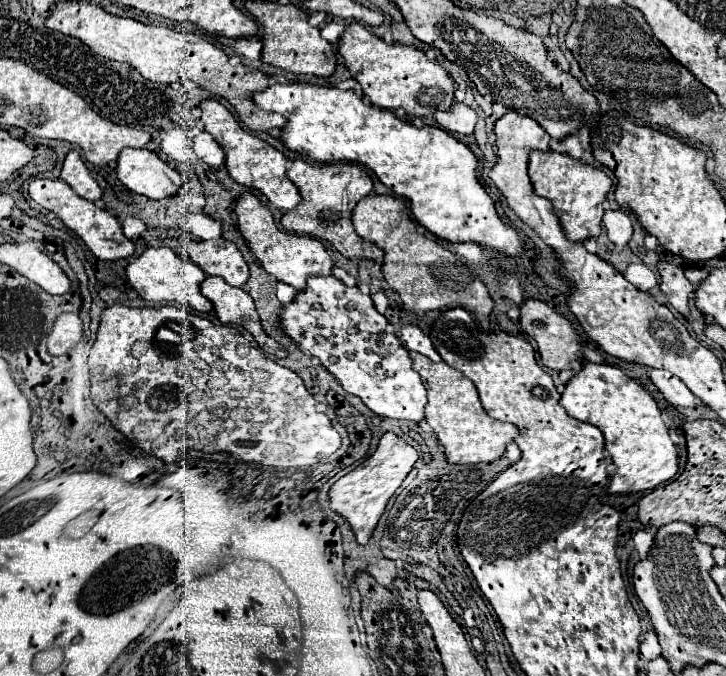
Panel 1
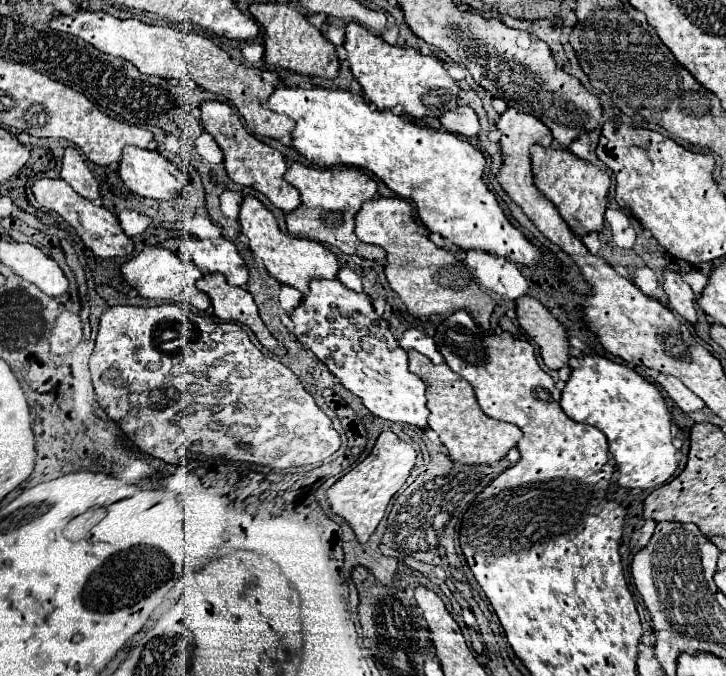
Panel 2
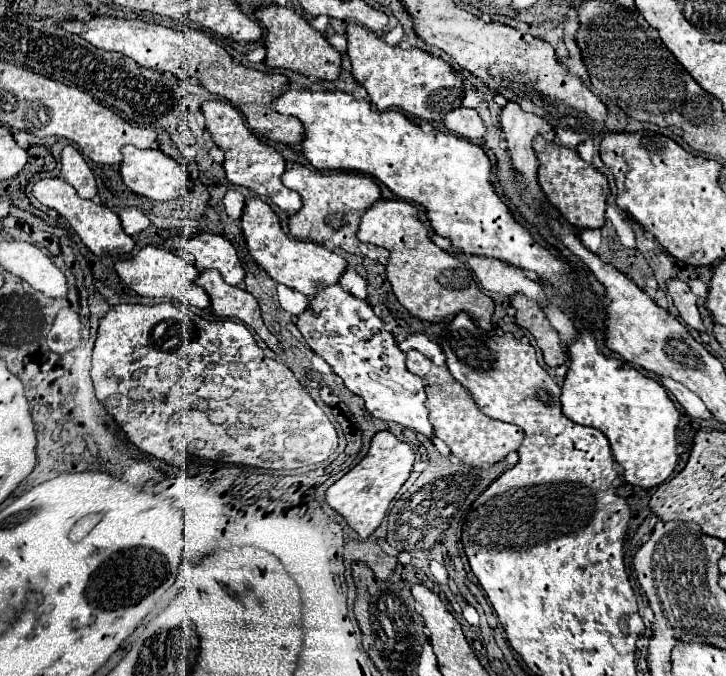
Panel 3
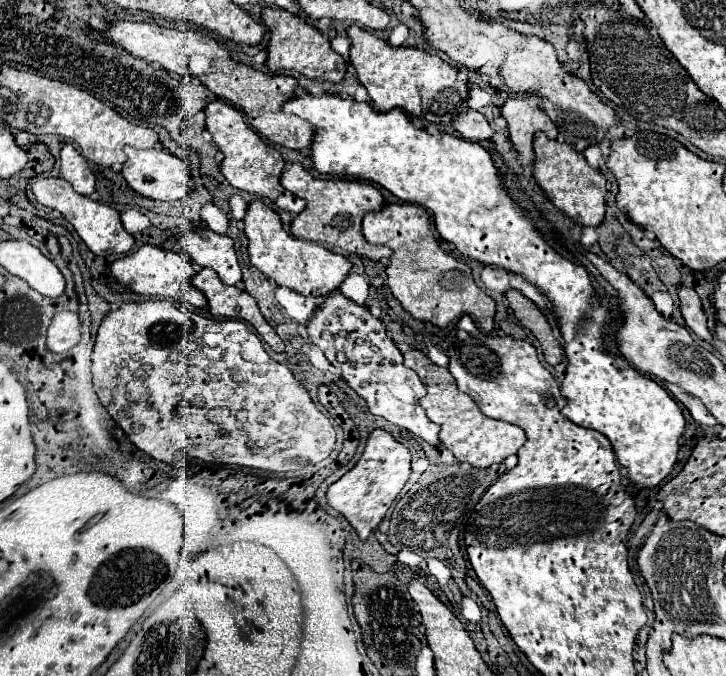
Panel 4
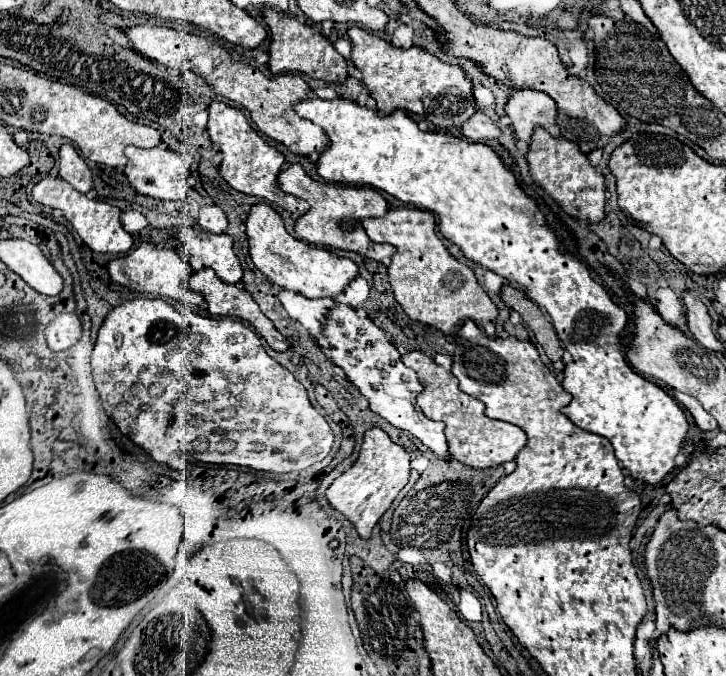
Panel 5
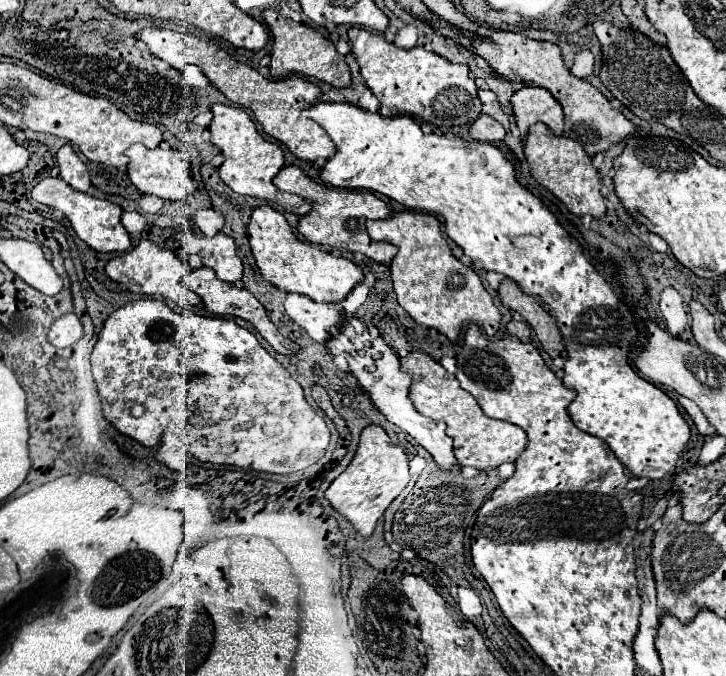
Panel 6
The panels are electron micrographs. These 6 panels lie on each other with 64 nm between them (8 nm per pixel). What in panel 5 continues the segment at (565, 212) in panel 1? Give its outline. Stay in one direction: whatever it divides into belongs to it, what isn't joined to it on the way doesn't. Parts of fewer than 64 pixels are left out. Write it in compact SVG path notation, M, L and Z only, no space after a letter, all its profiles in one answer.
M534 128L526 158L530 164L532 180L538 186L542 186L562 206L566 214L590 222L600 222L604 218L604 204L606 204L604 176L592 168L588 156L582 154L574 142L566 138L554 138L546 130Z

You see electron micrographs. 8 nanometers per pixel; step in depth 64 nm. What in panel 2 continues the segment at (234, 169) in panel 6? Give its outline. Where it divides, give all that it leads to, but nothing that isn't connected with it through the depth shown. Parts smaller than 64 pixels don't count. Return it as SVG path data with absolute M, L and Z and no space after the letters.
M206 100L206 102L200 104L200 110L202 110L204 130L214 136L214 140L218 142L218 146L224 152L224 166L226 166L226 172L228 172L230 180L236 182L236 184L242 184L242 186L248 186L248 188L254 188L254 190L262 192L276 208L280 208L284 212L296 210L300 206L300 194L294 186L286 184L284 178L282 178L286 168L288 168L284 156L276 148L256 140L244 128L242 120L230 108L230 104L216 102L216 100Z

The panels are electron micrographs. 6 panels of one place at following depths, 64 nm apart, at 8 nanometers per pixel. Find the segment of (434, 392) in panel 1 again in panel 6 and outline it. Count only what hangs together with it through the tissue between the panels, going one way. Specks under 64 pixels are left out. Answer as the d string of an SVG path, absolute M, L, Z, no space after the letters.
M410 352L406 358L400 360L400 364L402 372L412 376L410 400L414 408L432 420L446 422L446 434L454 440L454 454L460 466L472 466L476 470L498 468L504 462L516 462L516 458L524 452L528 444L526 432L510 422L500 422L484 416L474 396L460 388L456 376L448 374L444 366L432 360L426 352Z

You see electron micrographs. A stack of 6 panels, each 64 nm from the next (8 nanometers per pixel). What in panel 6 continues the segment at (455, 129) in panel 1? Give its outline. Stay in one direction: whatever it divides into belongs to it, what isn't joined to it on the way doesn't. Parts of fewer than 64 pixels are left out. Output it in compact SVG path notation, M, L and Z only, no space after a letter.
M480 116L472 126L470 126L470 136L478 142L500 142L506 136L506 130L500 122L496 122L490 116Z

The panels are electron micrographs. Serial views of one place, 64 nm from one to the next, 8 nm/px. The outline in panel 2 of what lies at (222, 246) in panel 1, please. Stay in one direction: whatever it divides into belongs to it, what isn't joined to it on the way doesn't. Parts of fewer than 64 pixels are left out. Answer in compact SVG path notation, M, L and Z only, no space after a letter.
M192 238L186 242L188 252L192 254L194 264L202 270L202 274L220 272L226 276L228 284L244 286L248 280L248 270L244 260L240 258L236 246L226 238Z

